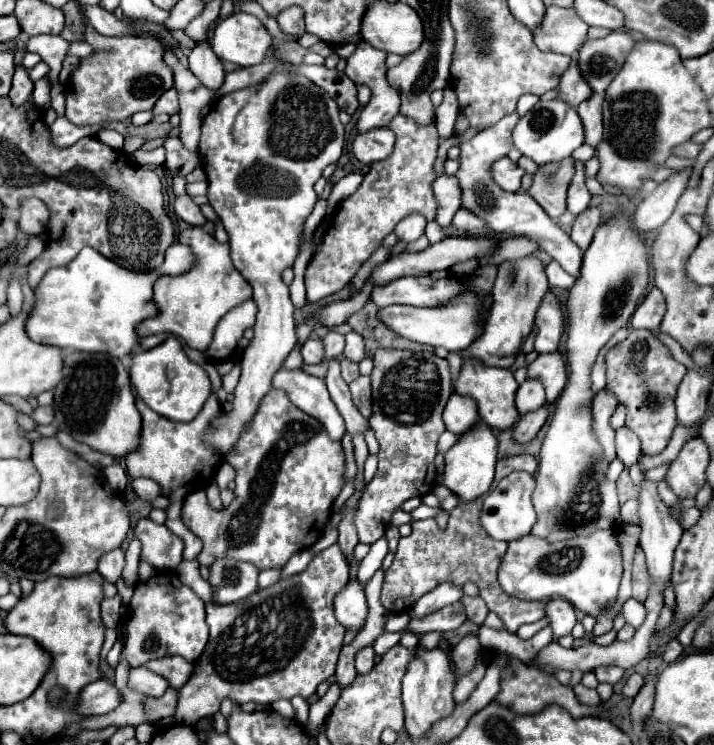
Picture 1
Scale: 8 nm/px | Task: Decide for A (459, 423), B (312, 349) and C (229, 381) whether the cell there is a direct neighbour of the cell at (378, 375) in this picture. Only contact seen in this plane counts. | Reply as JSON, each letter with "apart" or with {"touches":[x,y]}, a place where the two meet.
{"A":{"touches":[443,409]},"B":"apart","C":"apart"}

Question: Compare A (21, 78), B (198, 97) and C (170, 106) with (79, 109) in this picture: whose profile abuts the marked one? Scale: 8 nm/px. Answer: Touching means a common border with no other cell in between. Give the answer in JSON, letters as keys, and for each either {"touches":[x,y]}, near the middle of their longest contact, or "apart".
{"A":"apart","B":{"touches":[168,66]},"C":{"touches":[159,97]}}

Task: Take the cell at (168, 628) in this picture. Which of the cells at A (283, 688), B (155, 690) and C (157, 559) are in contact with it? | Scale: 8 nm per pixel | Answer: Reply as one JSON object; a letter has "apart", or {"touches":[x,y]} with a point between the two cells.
{"A":{"touches":[204,607]},"B":{"touches":[136,666]},"C":{"touches":[165,569]}}

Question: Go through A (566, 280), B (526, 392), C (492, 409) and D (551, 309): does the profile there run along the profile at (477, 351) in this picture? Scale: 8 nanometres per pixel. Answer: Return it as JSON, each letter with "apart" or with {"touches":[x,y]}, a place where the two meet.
{"A":{"touches":[546,277]},"B":"apart","C":{"touches":[485,363]},"D":{"touches":[538,308]}}

